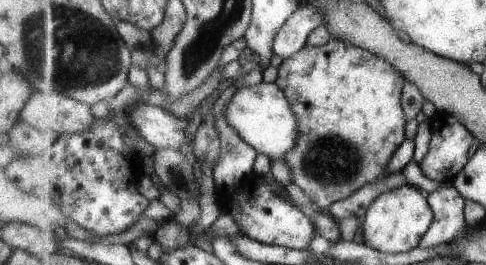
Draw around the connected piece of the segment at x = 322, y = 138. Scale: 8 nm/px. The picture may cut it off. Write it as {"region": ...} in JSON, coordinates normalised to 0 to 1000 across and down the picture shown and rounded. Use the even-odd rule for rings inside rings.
{"region":[[[695,143],[683,147],[667,174],[644,177],[634,166],[605,211],[570,238],[574,242],[576,287],[568,313],[586,340],[605,396],[607,434],[615,442],[615,536],[607,543],[597,581],[582,589],[582,600],[599,642],[603,687],[621,709],[646,766],[656,770],[665,792],[675,796],[687,766],[714,751],[743,709],[772,691],[774,679],[798,649],[800,630],[813,611],[815,574],[840,528],[837,468],[842,445],[829,396],[829,347],[840,302],[800,226]]]}

